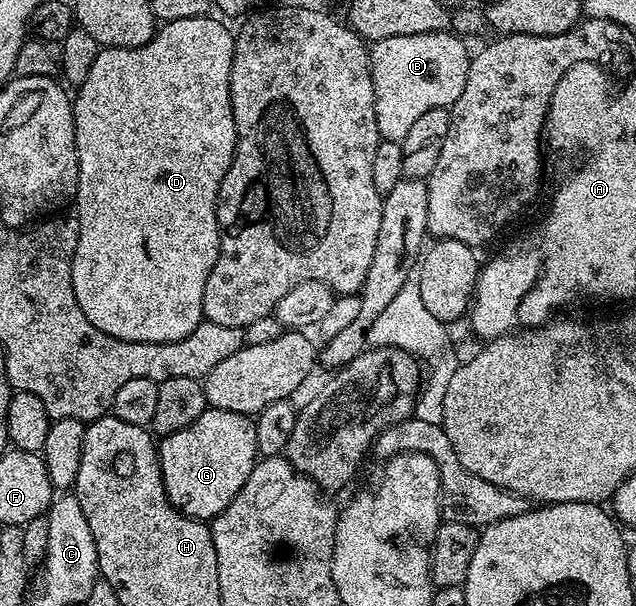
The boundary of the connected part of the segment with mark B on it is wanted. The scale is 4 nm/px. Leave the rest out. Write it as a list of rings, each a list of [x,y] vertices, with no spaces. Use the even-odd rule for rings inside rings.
[[[452,30],[432,31],[431,33],[415,33],[403,37],[387,37],[369,47],[369,72],[375,89],[375,121],[382,139],[390,139],[400,143],[403,137],[407,137],[411,125],[415,125],[415,121],[419,121],[419,117],[423,117],[423,113],[427,113],[427,109],[439,109],[440,107],[449,109],[452,108],[455,101],[459,101],[459,93],[463,93],[463,85],[467,85],[467,69],[471,58],[471,51],[465,48],[465,43],[460,38],[464,39],[460,34],[454,33]]]

